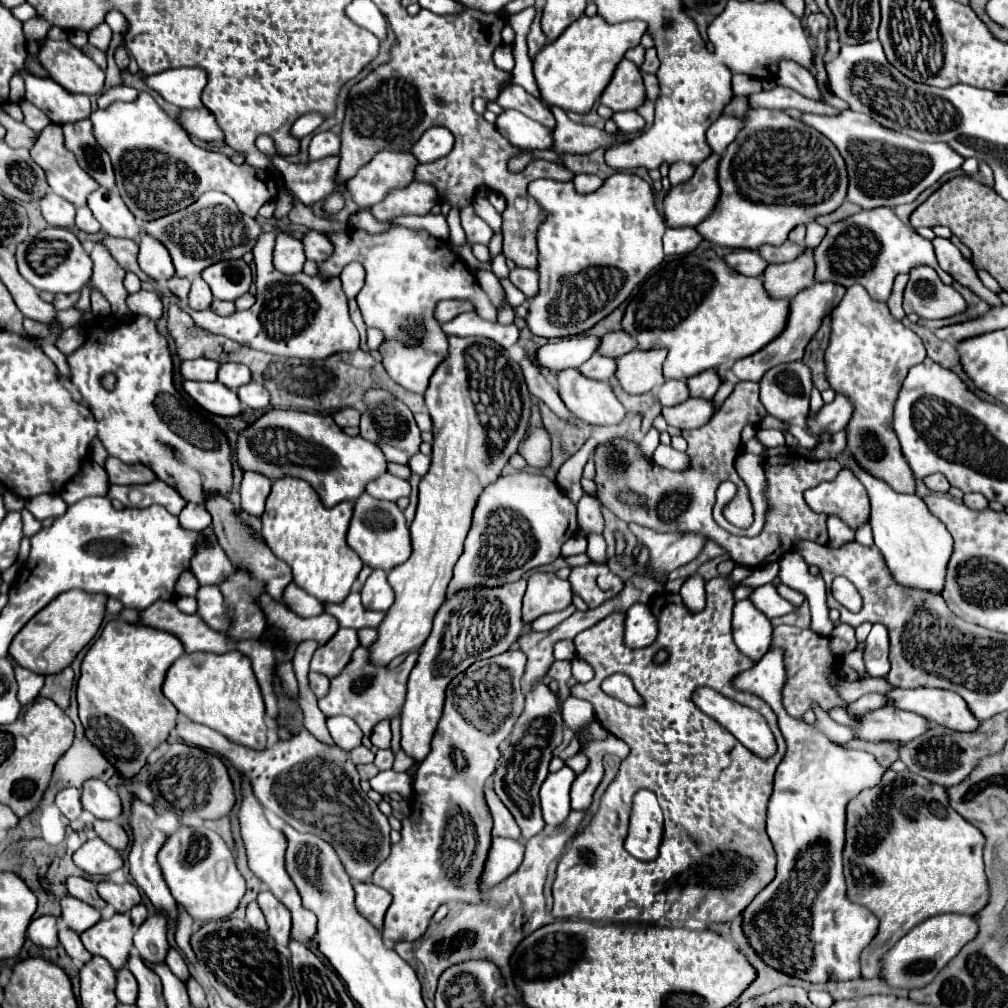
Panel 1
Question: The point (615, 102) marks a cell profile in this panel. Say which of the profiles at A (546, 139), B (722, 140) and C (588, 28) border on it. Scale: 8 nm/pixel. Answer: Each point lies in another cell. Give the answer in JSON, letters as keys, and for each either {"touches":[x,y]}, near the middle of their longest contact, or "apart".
{"A":"apart","B":"apart","C":{"touches":[610,79]}}

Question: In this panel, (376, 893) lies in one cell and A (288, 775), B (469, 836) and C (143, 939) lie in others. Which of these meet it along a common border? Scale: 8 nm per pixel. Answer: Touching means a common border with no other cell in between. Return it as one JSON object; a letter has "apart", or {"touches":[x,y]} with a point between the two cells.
{"A":{"touches":[362,882]},"B":{"touches":[390,903]},"C":"apart"}

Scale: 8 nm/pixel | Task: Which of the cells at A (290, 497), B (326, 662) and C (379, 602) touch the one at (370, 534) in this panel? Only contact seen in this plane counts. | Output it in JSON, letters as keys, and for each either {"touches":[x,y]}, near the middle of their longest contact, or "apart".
{"A":{"touches":[346,536]},"B":"apart","C":{"touches":[381,569]}}

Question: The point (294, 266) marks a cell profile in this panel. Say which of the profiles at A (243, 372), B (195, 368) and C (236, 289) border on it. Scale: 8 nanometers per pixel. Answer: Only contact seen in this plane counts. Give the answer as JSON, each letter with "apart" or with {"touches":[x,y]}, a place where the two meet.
{"A":"apart","B":"apart","C":"apart"}

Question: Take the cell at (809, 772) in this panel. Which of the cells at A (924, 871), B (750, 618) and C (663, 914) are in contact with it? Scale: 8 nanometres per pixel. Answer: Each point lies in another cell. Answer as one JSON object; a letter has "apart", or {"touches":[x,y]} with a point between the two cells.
{"A":{"touches":[845,878]},"B":{"touches":[764,654]},"C":{"touches":[773,776]}}

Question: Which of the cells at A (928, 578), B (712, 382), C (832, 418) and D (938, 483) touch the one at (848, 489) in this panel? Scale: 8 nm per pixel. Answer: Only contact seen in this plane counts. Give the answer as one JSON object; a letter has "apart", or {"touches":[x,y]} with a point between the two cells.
{"A":{"touches":[863,487]},"B":"apart","C":"apart","D":"apart"}

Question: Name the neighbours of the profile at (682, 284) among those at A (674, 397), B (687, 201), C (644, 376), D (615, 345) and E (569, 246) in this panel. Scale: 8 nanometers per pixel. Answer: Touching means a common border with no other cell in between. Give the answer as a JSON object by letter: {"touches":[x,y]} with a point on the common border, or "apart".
{"A":{"touches":[676,378]},"B":"apart","C":{"touches":[664,359]},"D":{"touches":[631,336]},"E":{"touches":[648,276]}}

